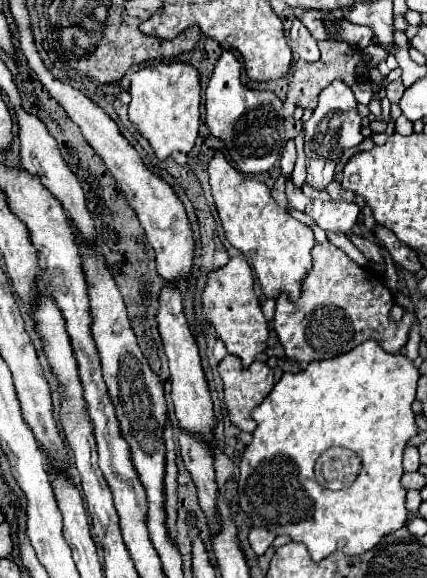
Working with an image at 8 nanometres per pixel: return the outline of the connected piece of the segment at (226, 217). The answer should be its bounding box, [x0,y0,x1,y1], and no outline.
[207,152,315,300]

